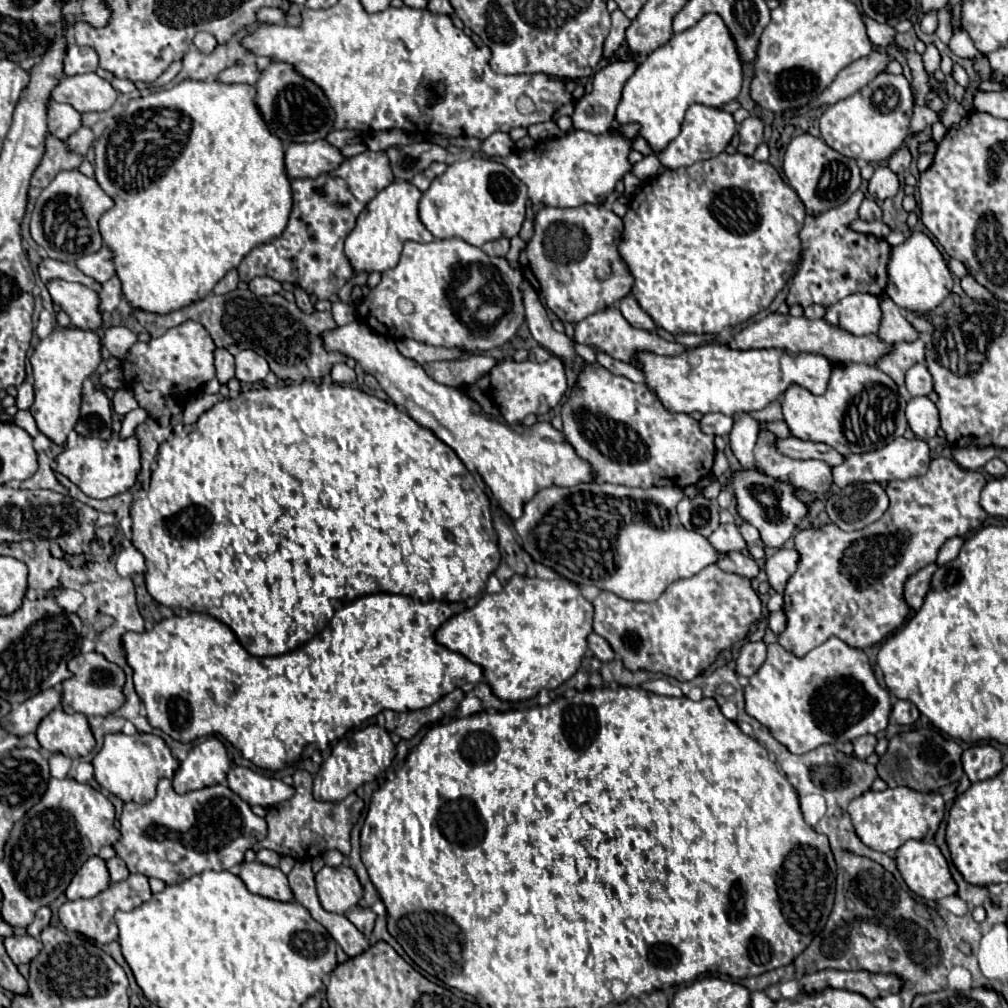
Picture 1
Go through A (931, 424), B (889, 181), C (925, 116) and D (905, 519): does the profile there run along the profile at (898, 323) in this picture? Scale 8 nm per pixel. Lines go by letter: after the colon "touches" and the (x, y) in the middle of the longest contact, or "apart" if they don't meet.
A: apart
B: apart
C: apart
D: apart

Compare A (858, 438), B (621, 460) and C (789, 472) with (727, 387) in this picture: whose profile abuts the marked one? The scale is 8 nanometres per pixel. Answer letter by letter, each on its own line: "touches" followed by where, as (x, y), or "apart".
A: touches (808, 389)
B: touches (662, 402)
C: apart

